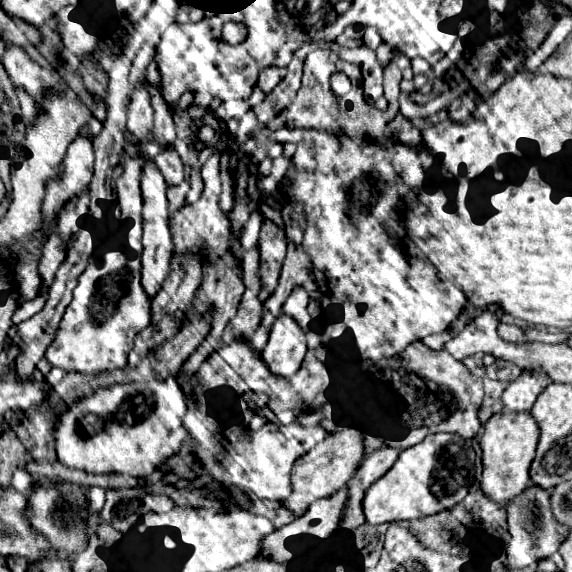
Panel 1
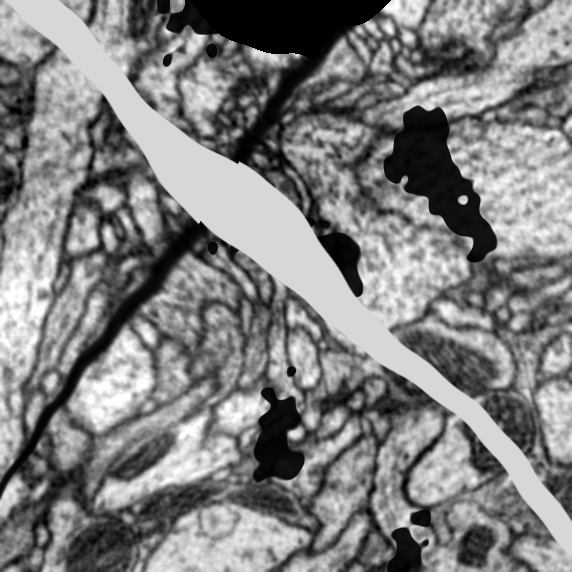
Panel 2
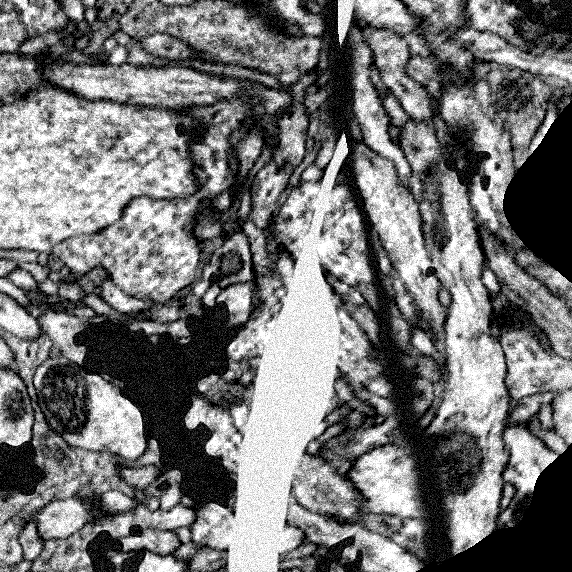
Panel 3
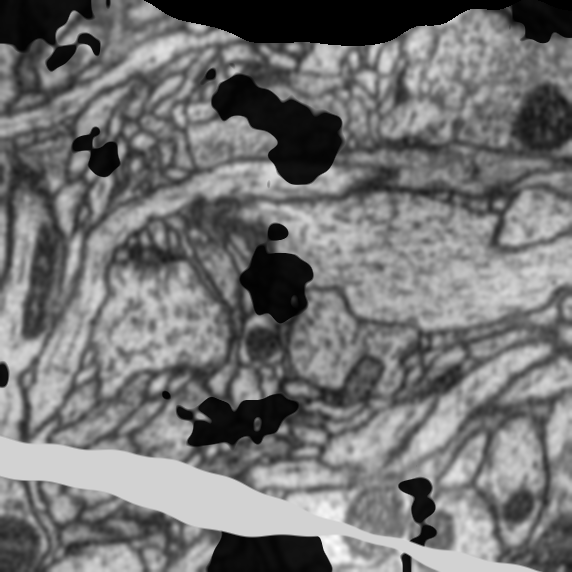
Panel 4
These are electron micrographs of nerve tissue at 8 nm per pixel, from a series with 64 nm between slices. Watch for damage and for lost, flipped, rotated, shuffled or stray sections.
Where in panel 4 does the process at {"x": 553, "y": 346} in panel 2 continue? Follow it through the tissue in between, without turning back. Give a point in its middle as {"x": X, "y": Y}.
{"x": 463, "y": 468}

